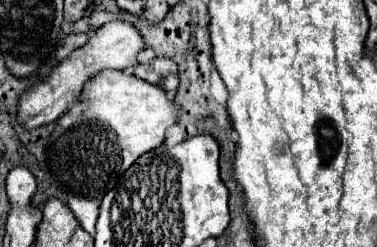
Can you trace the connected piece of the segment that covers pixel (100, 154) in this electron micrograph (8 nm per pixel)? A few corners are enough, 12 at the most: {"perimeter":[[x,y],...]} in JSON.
{"perimeter":[[102,71],[50,133],[48,169],[102,199],[182,107]]}

